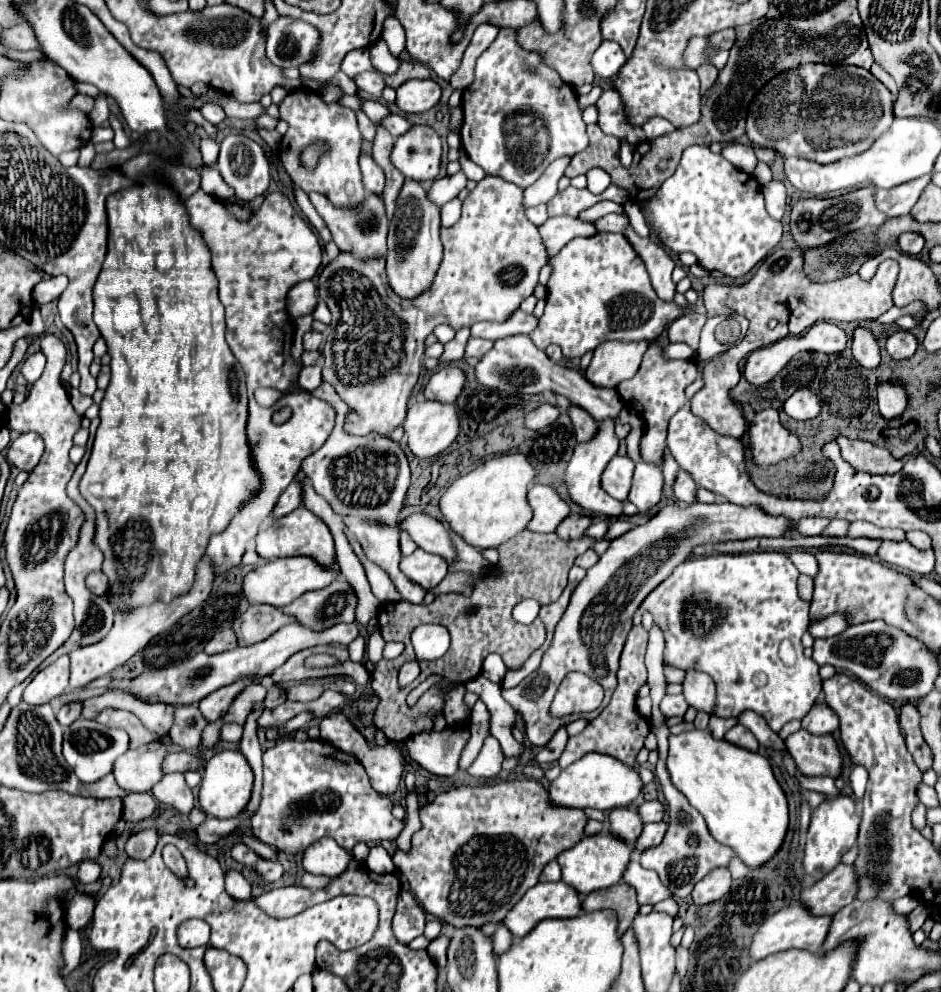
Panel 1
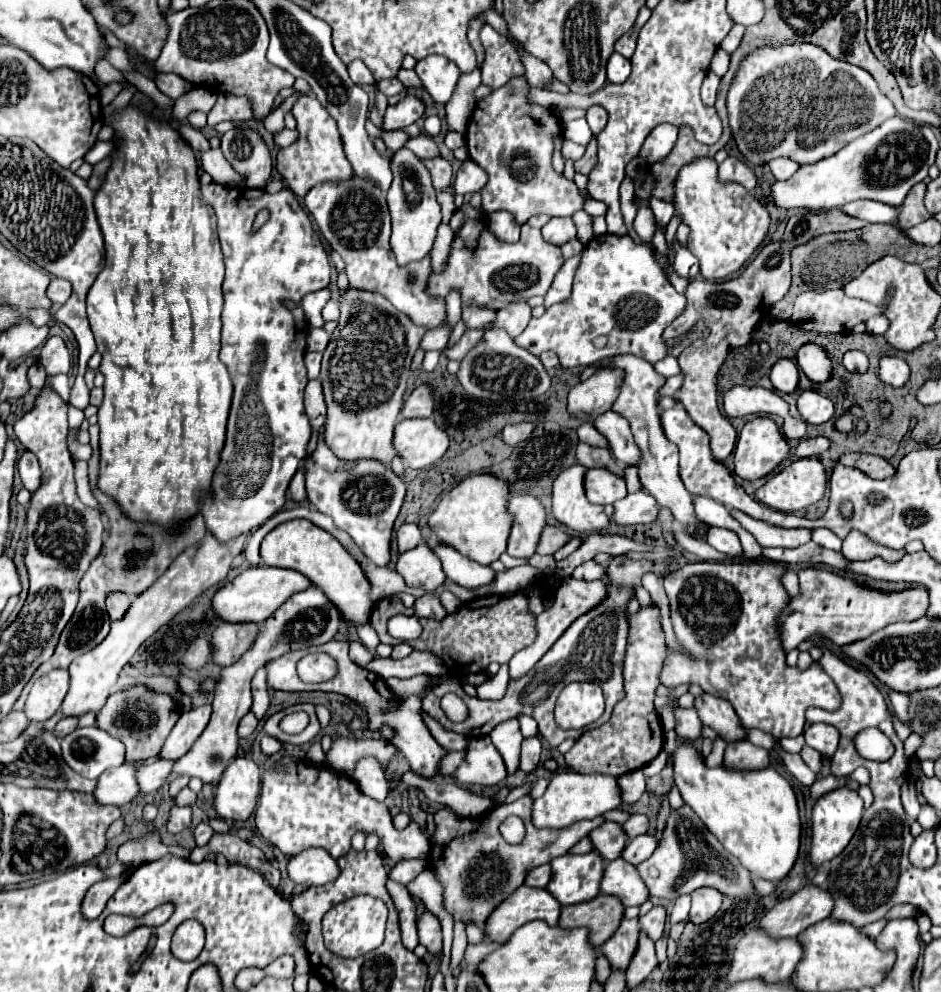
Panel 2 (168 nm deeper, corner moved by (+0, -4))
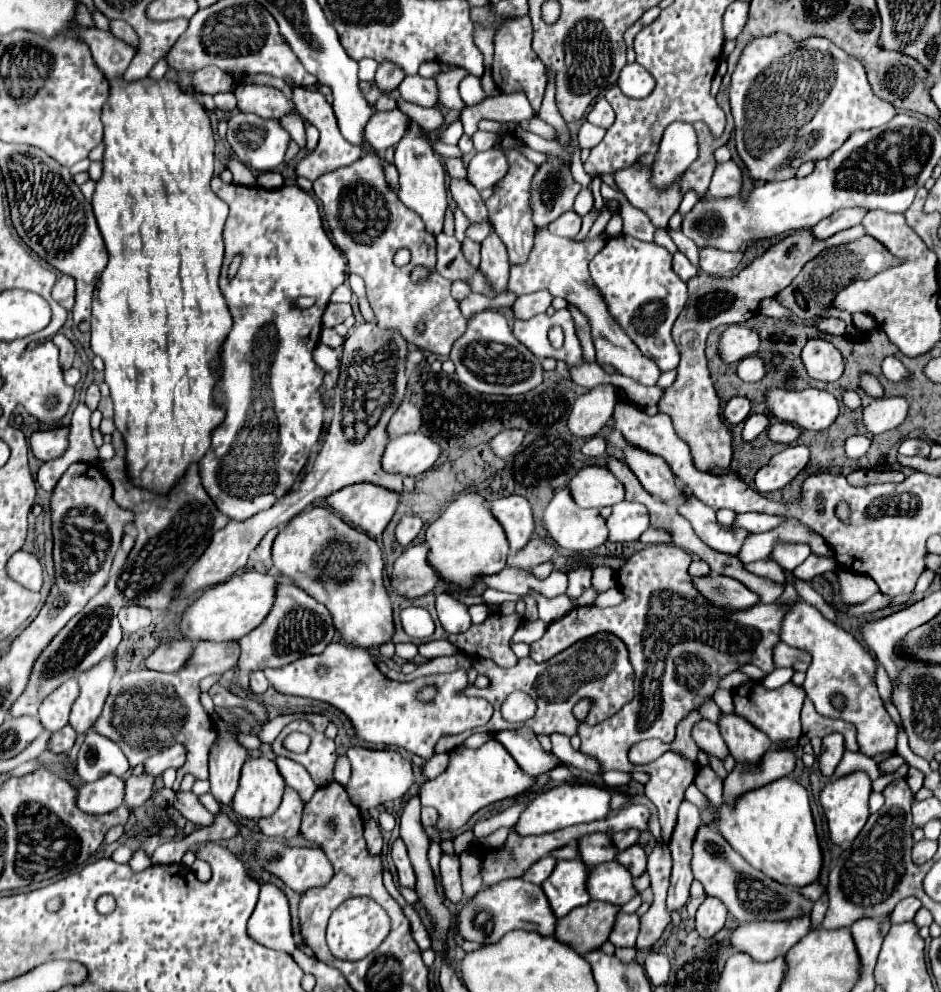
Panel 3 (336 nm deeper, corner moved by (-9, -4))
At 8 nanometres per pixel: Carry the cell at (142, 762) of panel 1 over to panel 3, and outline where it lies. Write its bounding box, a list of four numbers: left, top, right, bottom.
[76,776,122,814]

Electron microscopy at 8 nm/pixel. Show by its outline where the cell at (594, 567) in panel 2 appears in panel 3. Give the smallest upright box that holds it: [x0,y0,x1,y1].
[566,568,592,598]

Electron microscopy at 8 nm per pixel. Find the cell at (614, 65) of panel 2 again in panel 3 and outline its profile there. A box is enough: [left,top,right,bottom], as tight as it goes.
[618,64,654,98]

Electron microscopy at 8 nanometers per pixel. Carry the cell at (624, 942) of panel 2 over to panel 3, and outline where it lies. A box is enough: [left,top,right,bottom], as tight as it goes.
[610,912,638,948]

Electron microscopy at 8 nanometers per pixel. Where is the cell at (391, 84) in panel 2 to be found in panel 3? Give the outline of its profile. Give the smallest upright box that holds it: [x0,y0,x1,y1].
[398,76,438,108]

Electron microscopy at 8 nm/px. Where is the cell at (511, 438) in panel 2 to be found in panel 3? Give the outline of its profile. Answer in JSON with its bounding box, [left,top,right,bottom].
[490,430,524,458]

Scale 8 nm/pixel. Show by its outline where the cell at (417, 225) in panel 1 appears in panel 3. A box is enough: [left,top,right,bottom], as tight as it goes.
[396,120,446,236]

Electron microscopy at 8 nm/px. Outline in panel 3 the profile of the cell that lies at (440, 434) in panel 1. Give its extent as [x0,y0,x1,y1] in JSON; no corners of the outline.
[382,434,440,476]

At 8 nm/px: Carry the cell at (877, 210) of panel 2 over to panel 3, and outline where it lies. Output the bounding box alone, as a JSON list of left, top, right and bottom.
[810,208,866,240]

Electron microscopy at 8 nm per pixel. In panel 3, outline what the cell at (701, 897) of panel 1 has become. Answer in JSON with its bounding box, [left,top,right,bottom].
[696,896,726,938]

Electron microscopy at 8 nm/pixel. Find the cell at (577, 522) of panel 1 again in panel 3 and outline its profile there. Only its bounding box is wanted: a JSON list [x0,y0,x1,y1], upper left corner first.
[508,538,554,570]

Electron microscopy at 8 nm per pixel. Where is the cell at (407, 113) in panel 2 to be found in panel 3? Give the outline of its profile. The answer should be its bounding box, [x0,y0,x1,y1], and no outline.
[364,110,410,154]

